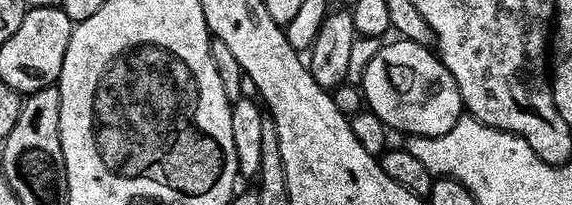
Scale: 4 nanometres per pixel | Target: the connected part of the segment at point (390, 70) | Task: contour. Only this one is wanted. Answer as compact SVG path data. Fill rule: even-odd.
M394 39L393 43L385 42L380 51L374 53L374 61L364 70L362 90L367 110L375 113L393 132L405 131L408 137L446 133L462 118L454 77L450 77L439 54L412 40Z

